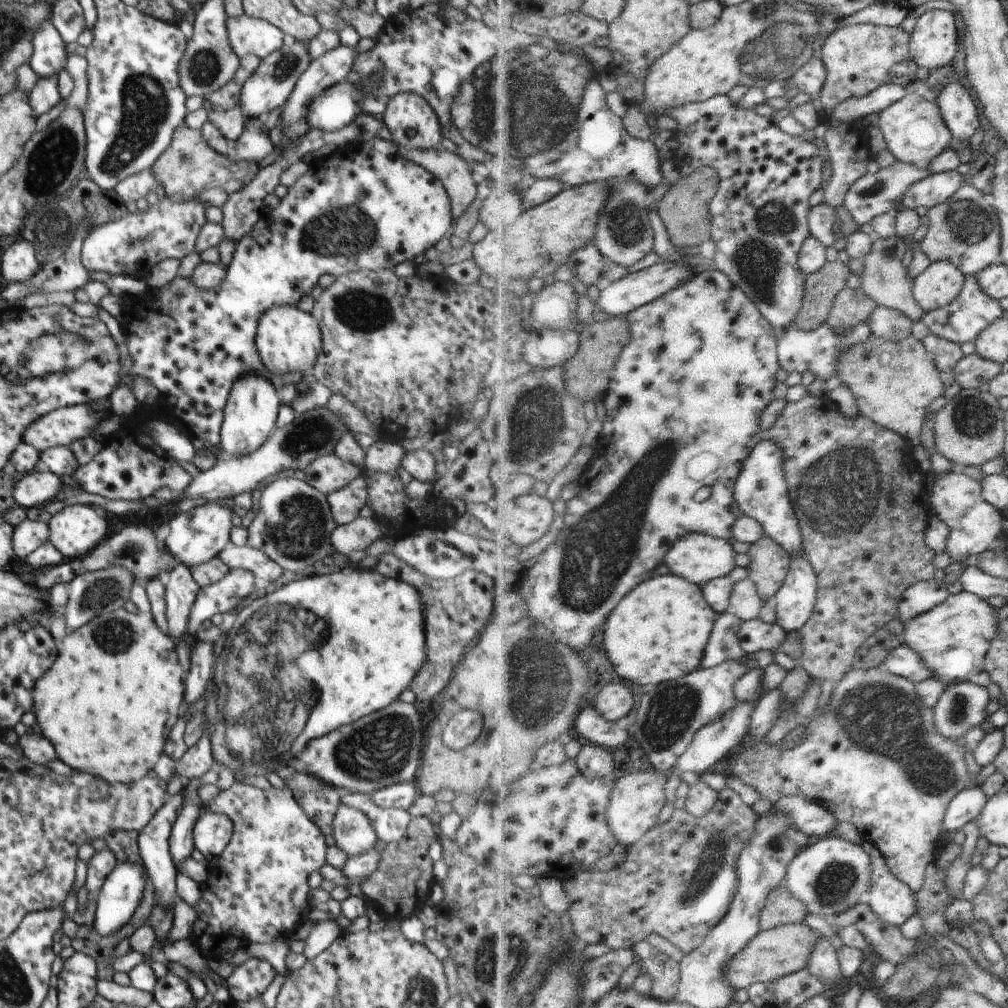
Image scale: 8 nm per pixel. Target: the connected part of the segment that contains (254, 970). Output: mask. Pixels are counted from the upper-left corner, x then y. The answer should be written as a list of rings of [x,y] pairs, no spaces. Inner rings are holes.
[[[250,958],[236,967],[227,978],[230,997],[238,1004],[256,1000],[268,989],[277,972],[270,962],[258,958]]]

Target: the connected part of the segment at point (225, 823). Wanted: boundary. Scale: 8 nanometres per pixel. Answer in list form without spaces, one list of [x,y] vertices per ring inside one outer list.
[[[204,810],[194,826],[194,846],[207,861],[220,857],[232,838],[232,832],[232,820],[228,816]]]

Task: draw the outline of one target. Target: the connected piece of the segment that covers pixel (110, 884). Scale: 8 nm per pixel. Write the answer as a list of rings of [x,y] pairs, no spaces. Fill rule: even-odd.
[[[120,862],[112,868],[112,872],[106,876],[96,900],[94,928],[100,936],[110,936],[112,932],[120,930],[134,916],[134,912],[142,901],[146,880],[148,880],[146,868],[136,862]]]

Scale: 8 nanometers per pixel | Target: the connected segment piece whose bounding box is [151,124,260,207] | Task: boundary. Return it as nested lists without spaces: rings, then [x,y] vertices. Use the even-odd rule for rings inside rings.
[[[183,124],[174,130],[170,147],[160,154],[151,170],[156,183],[164,188],[165,196],[168,198],[176,202],[198,200],[206,206],[222,207],[232,194],[240,192],[256,178],[260,162],[254,160],[232,162],[230,158],[218,154],[206,144],[206,138],[201,130],[188,128]]]

